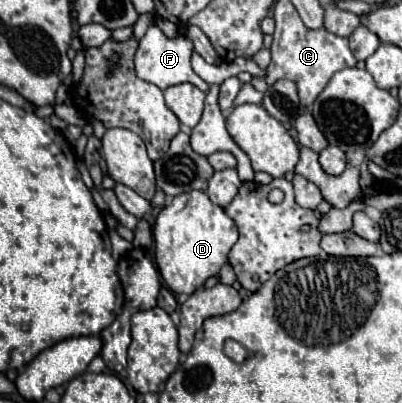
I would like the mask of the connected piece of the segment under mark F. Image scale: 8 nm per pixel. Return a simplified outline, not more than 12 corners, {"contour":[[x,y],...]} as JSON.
{"contour":[[156,24],[138,42],[136,76],[168,86],[208,84],[192,70],[192,42]]}

